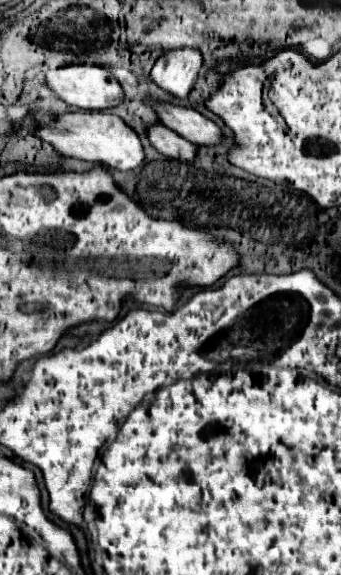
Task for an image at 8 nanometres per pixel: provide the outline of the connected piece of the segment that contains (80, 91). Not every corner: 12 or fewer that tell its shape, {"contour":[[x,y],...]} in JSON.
{"contour":[[98,65],[44,73],[68,105],[110,109],[124,103],[118,79]]}

